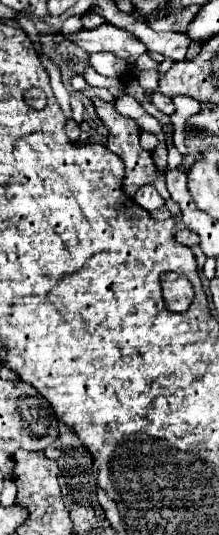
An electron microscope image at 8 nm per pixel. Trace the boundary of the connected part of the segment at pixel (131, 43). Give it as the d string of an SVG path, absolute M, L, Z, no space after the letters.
M102 23L96 29L82 27L72 37L72 43L82 47L86 53L112 51L128 63L134 63L142 53L146 53L146 47L140 39L134 39L126 29L118 29L108 23Z

